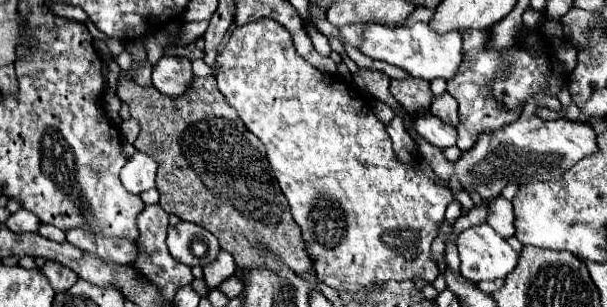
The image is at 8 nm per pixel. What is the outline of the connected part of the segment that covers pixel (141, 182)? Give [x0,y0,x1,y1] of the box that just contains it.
[121,151,157,195]

